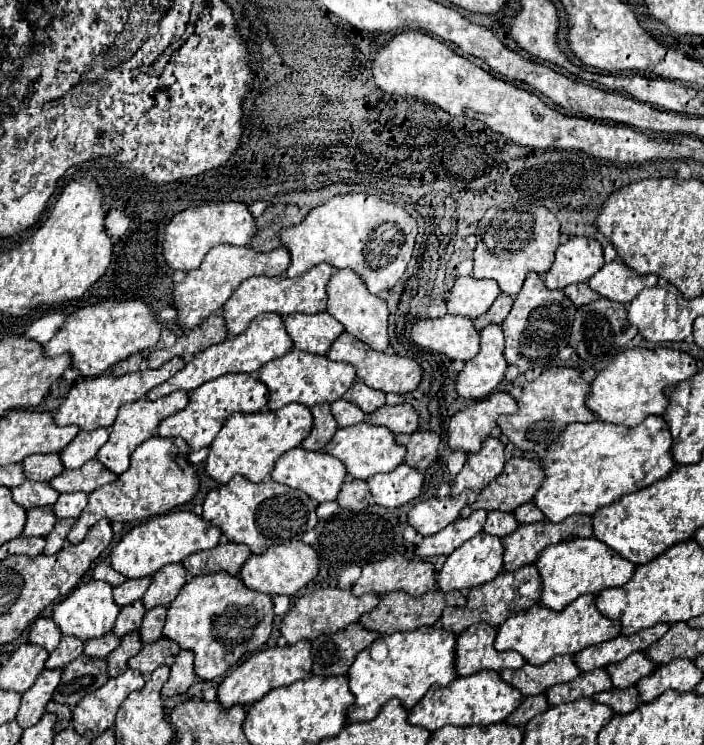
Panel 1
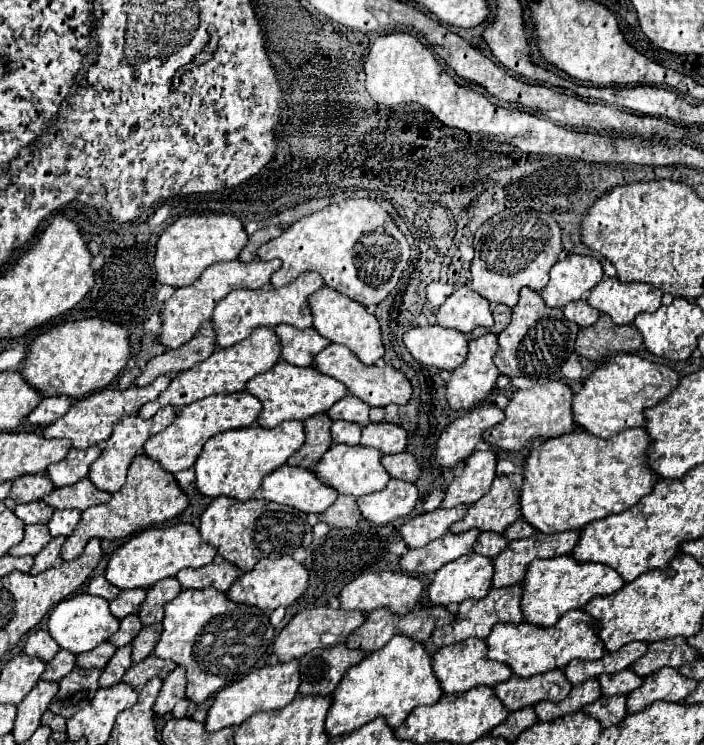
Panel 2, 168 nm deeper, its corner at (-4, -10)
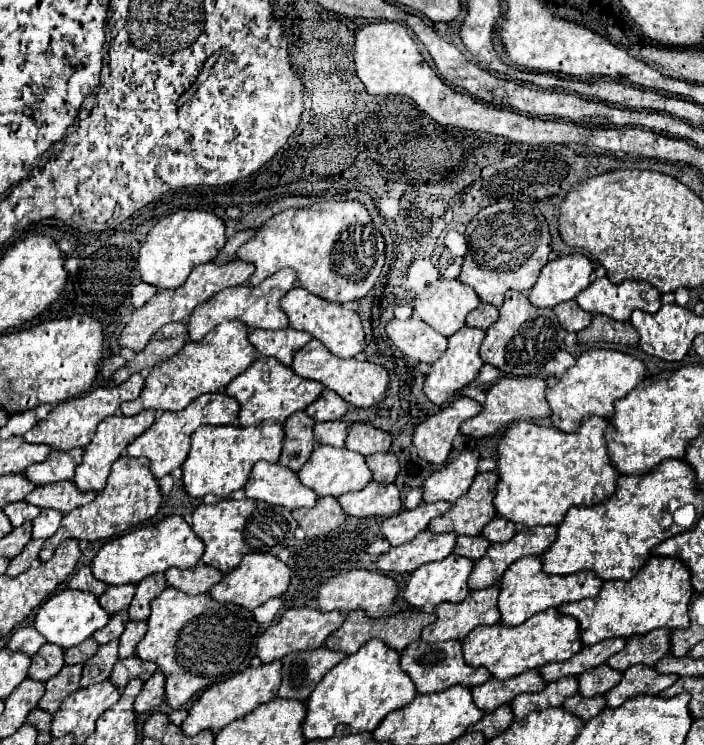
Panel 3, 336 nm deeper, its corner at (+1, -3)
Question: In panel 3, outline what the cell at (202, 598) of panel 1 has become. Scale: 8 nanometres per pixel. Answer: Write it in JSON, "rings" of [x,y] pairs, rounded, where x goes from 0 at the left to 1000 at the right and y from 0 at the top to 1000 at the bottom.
{"rings":[[[239,787],[216,805],[213,816],[210,848],[196,862],[193,881],[222,889],[233,902],[236,940],[244,950],[256,950],[284,926],[332,907],[369,854],[369,838],[355,819],[324,808],[307,808],[295,797],[267,800]]]}

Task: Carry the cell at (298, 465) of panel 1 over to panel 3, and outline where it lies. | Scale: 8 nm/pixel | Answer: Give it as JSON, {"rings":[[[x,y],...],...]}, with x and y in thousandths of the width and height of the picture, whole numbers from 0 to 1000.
{"rings":[[[364,620],[352,650],[347,652],[352,668],[375,671],[381,677],[398,677],[406,682],[443,682],[449,677],[449,660],[426,650],[426,642],[412,628],[384,620]]]}

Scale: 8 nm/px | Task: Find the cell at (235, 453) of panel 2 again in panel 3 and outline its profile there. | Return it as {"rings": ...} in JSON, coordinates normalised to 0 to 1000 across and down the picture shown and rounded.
{"rings":[[[366,569],[366,572],[287,572],[273,583],[273,601],[259,623],[259,647],[270,666],[287,668],[301,660],[310,668],[324,668],[330,660],[344,658],[352,647],[355,631],[366,617],[395,620],[403,593],[403,569]]]}

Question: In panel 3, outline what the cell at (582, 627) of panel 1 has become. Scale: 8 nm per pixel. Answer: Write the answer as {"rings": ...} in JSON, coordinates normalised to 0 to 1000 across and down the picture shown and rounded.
{"rings":[[[790,816],[759,824],[739,840],[682,840],[673,843],[659,859],[659,886],[668,894],[688,894],[707,913],[722,913],[753,897],[770,897],[778,889],[798,889],[830,870],[824,859],[821,835],[813,827],[795,824]]]}

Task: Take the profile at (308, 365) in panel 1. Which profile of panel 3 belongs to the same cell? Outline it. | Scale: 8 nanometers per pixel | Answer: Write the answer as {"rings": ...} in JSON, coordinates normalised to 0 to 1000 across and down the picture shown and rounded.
{"rings":[[[369,478],[364,489],[358,489],[349,499],[335,505],[324,518],[321,529],[332,532],[341,542],[341,572],[364,572],[369,566],[403,566],[412,556],[423,550],[435,550],[438,542],[443,542],[455,526],[460,523],[460,515],[449,515],[449,510],[432,510],[429,505],[418,505],[412,491],[398,489],[395,483]]]}

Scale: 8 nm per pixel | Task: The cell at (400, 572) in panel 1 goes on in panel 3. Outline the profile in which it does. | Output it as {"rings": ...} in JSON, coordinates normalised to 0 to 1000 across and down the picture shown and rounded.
{"rings":[[[500,765],[483,773],[469,776],[463,784],[455,787],[452,792],[452,816],[466,821],[466,819],[483,819],[483,821],[497,821],[497,819],[520,819],[523,827],[540,830],[545,827],[557,808],[565,800],[565,784],[560,776],[548,773],[545,768],[526,768],[526,765]]]}

